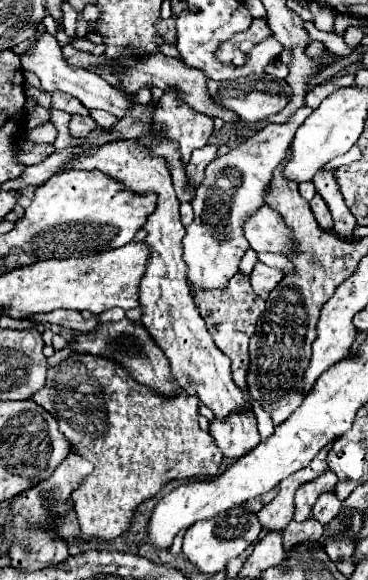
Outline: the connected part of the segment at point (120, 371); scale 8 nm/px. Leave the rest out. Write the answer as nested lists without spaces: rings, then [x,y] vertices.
[[[70,354],[58,366],[50,368],[48,378],[46,378],[46,386],[42,390],[38,390],[38,394],[34,394],[34,402],[40,404],[42,408],[46,408],[56,418],[56,422],[60,426],[60,432],[68,438],[68,442],[72,442],[74,452],[78,452],[82,458],[86,458],[88,462],[94,464],[94,472],[90,472],[82,480],[82,486],[78,490],[74,490],[74,494],[72,494],[72,502],[74,502],[74,510],[76,510],[76,516],[78,516],[78,522],[80,522],[80,530],[88,538],[100,538],[100,540],[114,540],[114,538],[118,538],[128,528],[136,506],[142,500],[154,496],[168,480],[174,480],[174,478],[192,478],[192,476],[214,476],[214,474],[218,474],[218,468],[220,468],[220,462],[222,462],[222,452],[218,450],[214,438],[208,432],[200,430],[200,426],[198,426],[198,406],[200,406],[198,398],[186,394],[184,390],[180,390],[172,398],[164,398],[162,394],[152,392],[148,386],[142,386],[140,382],[136,382],[132,378],[130,370],[126,370],[120,362],[114,362],[110,358],[98,358],[94,354]]]

